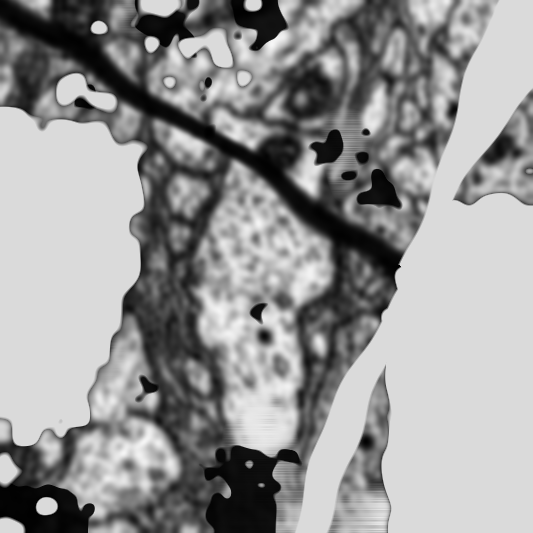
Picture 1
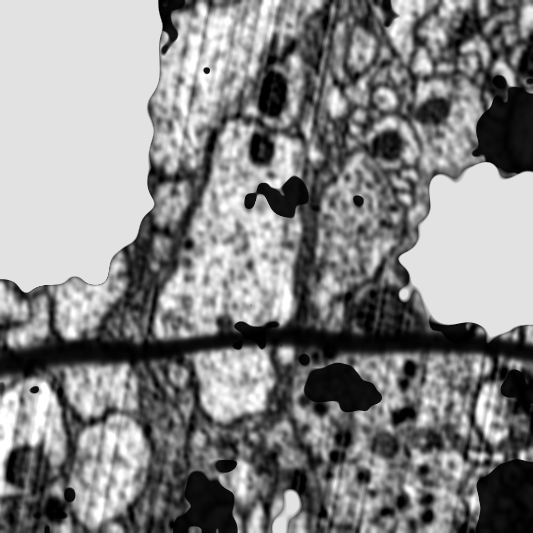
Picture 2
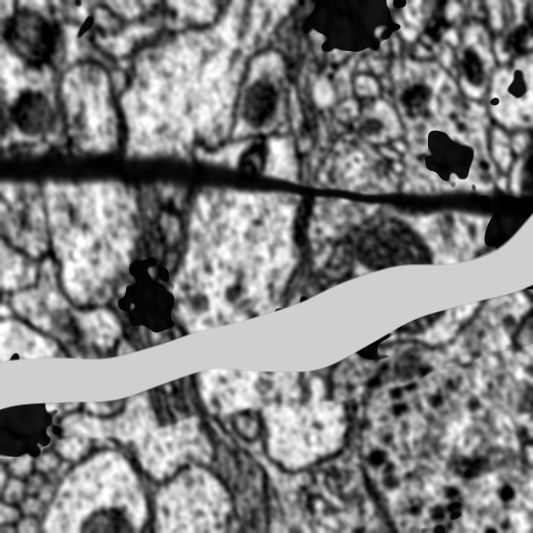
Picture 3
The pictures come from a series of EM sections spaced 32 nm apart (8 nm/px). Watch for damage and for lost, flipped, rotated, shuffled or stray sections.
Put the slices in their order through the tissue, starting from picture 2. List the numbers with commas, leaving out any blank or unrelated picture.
2, 3, 1

